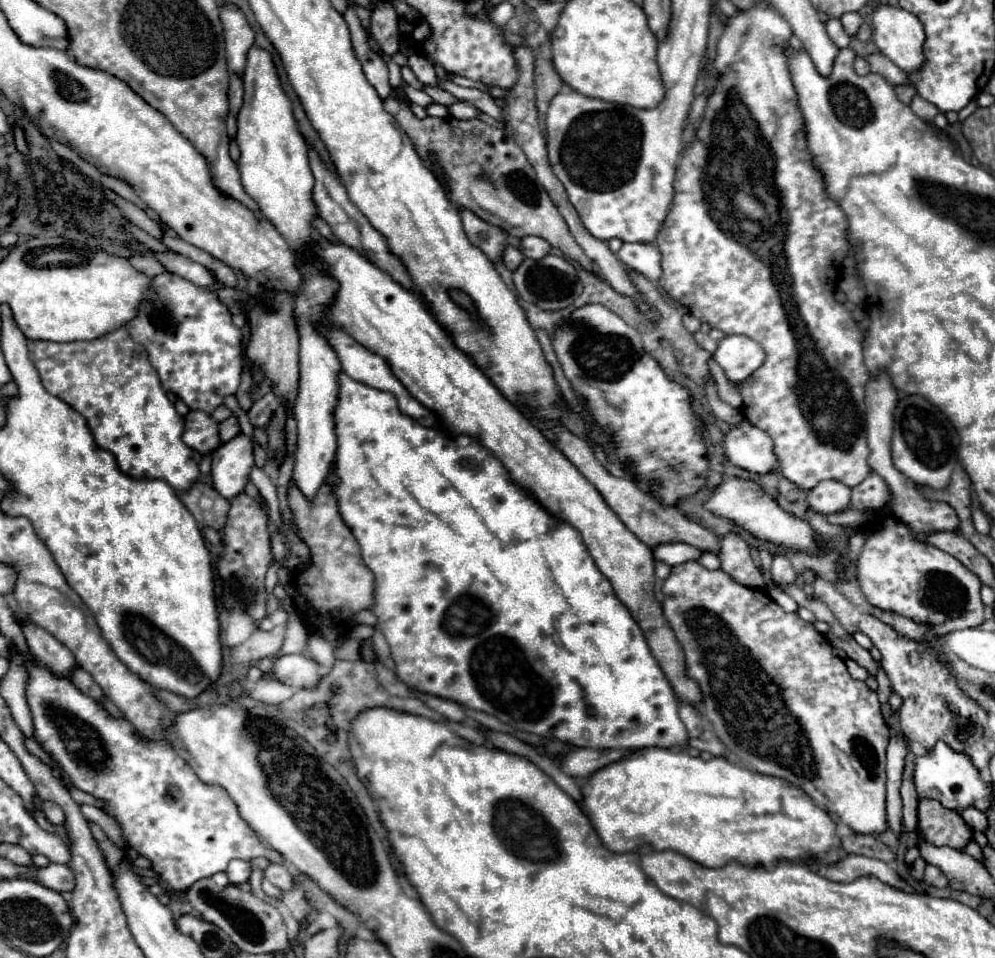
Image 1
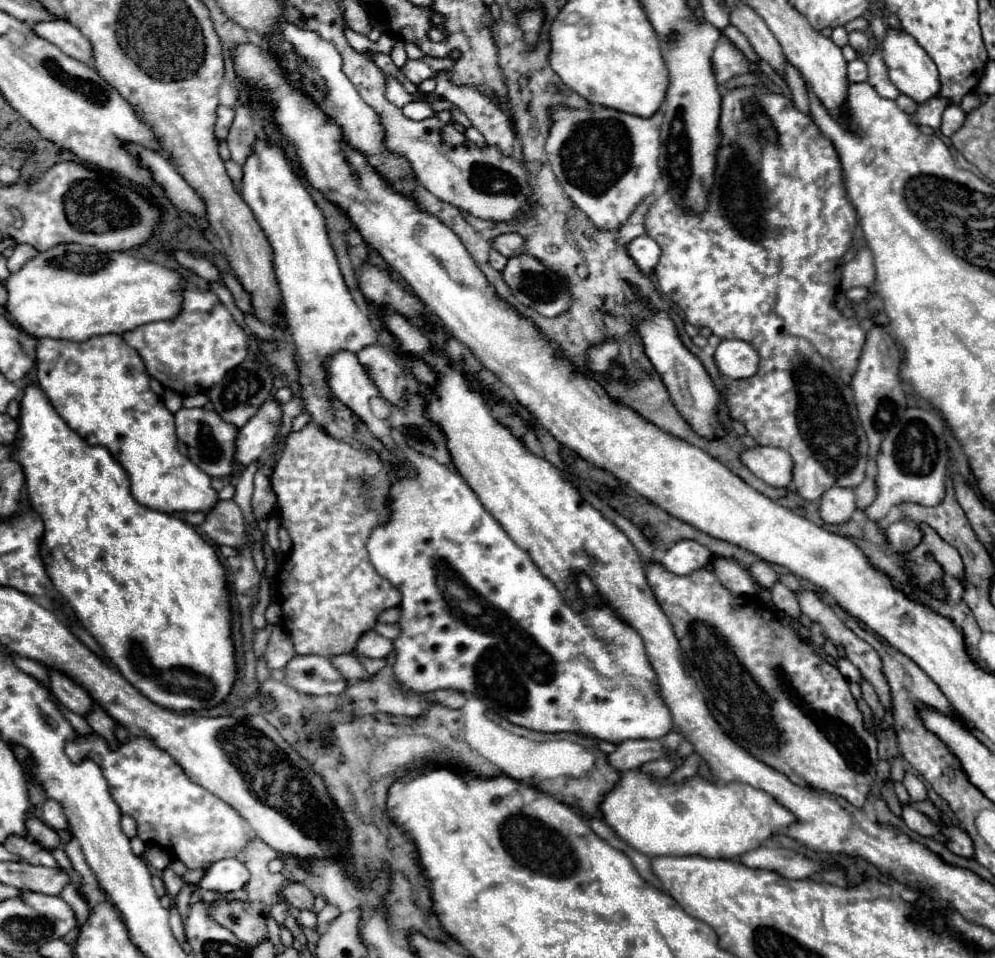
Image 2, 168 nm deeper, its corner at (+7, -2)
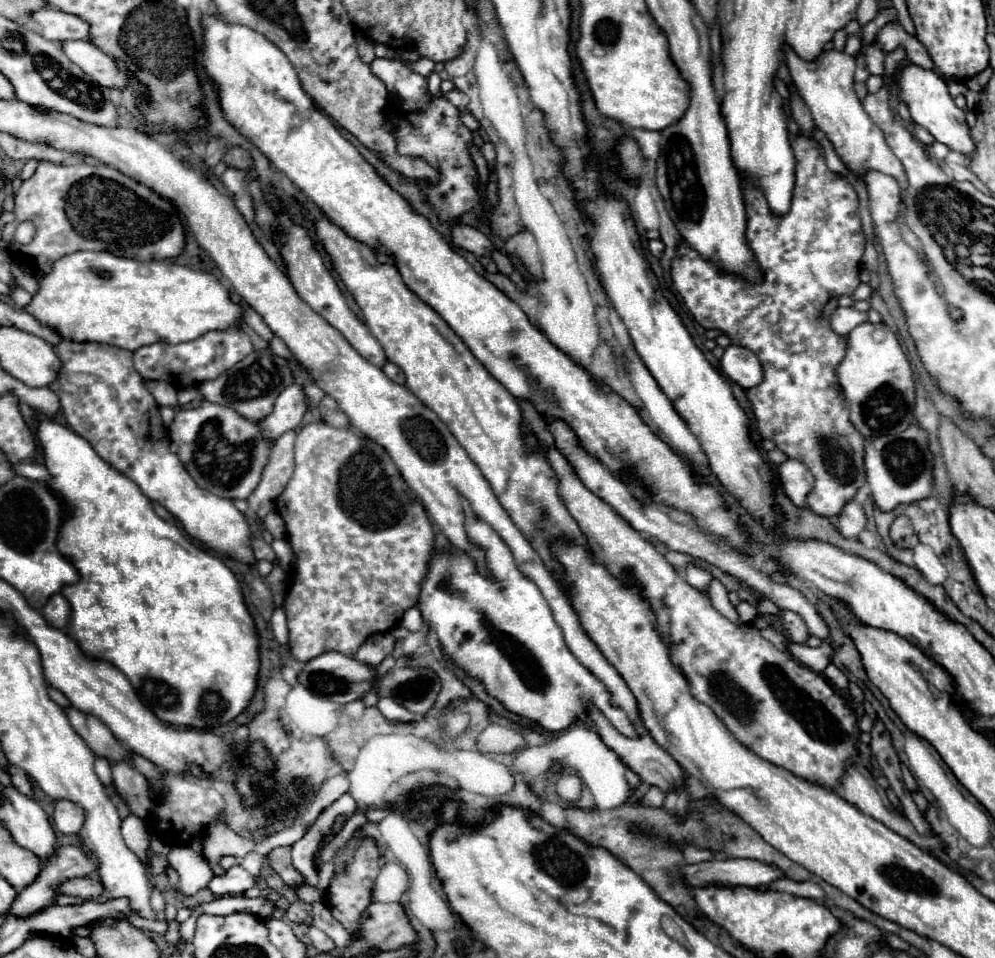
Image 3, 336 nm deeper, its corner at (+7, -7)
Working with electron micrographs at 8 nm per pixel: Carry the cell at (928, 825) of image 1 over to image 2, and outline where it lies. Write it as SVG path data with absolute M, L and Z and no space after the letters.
M906 773L902 783L904 783L904 787L908 789L908 793L910 793L910 797L912 797L914 801L926 801L926 799L928 799L928 797L926 797L926 787L924 787L924 783L922 783L916 775Z

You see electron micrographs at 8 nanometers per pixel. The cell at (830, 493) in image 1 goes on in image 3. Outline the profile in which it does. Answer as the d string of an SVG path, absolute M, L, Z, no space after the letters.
M854 500L844 504L840 514L834 518L834 526L842 536L856 538L866 528L866 516L864 516L862 506L856 504Z

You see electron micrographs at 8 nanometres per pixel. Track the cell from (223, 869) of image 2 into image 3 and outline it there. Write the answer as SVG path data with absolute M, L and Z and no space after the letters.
M232 866L222 876L214 876L208 884L210 892L214 896L232 896L232 894L244 894L248 888L256 886L254 876L246 872L242 866Z

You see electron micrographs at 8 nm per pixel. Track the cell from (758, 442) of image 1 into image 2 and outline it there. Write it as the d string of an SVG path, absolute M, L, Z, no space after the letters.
M778 447L744 449L742 463L764 483L772 487L788 487L792 483L792 457Z

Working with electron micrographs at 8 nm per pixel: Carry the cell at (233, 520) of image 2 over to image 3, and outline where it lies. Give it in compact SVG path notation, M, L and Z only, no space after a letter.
M252 538L252 552L254 552L254 558L260 562L260 560L268 560L272 562L276 556L274 556L274 550L270 548L268 542L260 542L258 538Z

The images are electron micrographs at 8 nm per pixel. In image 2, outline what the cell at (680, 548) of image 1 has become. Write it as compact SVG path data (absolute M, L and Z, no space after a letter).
M678 541L660 559L660 563L676 575L690 575L706 567L710 561L712 561L712 553L696 541Z

